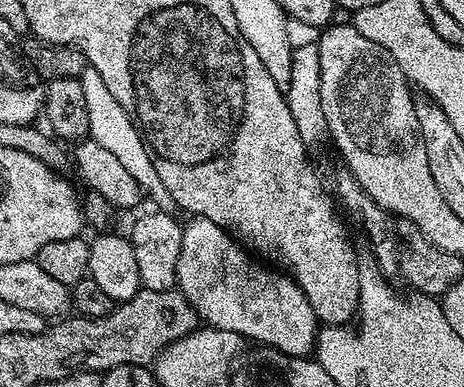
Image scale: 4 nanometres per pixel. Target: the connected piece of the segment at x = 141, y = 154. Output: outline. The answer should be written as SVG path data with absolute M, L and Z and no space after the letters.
M89 67L83 68L83 70L83 73L80 73L80 80L84 87L84 99L88 103L89 140L100 143L100 147L104 147L104 151L110 152L128 170L128 175L132 175L132 179L138 181L139 185L157 186L158 176L154 159L142 132L138 130L134 120L128 115L128 111L124 111L124 107L120 107L120 103L116 103L112 91L108 91L104 79L100 79L100 71Z

